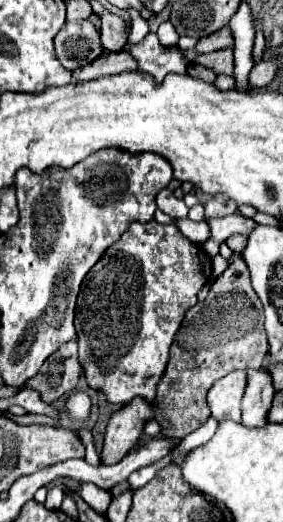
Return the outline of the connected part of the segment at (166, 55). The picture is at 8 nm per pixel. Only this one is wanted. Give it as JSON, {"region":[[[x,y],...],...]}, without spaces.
{"region":[[[149,32],[141,42],[131,44],[127,42],[123,52],[131,54],[137,62],[137,70],[151,74],[155,80],[163,80],[165,74],[177,72],[187,74],[189,62],[183,58],[183,52],[179,46],[163,46],[157,38],[157,34]]]}

